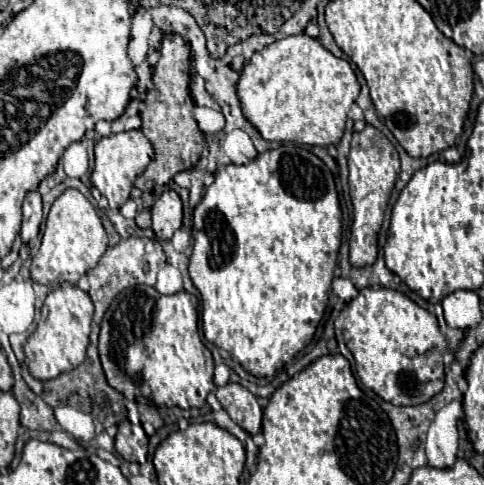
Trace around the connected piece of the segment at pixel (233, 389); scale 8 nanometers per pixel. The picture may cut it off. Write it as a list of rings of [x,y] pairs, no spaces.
[[[228,383],[214,393],[222,407],[228,411],[230,419],[236,421],[244,431],[256,435],[262,431],[262,409],[256,397],[238,383]]]

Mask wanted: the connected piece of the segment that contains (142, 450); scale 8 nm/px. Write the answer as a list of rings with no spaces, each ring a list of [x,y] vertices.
[[[124,419],[118,425],[118,433],[114,437],[116,451],[128,462],[144,463],[148,459],[149,438],[142,425],[133,425]]]

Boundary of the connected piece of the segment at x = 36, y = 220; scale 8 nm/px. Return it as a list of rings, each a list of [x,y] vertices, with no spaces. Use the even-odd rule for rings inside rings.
[[[32,191],[28,193],[24,201],[24,221],[22,221],[22,231],[20,231],[22,243],[30,243],[32,239],[38,237],[40,221],[42,221],[42,199],[38,191]]]

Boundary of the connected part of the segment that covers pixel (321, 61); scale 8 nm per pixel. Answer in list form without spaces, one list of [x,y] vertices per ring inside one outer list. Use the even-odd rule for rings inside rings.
[[[306,33],[288,35],[256,51],[236,83],[242,115],[266,141],[294,141],[306,145],[336,145],[344,133],[350,105],[360,93],[356,75],[346,59],[334,57],[318,39]]]

